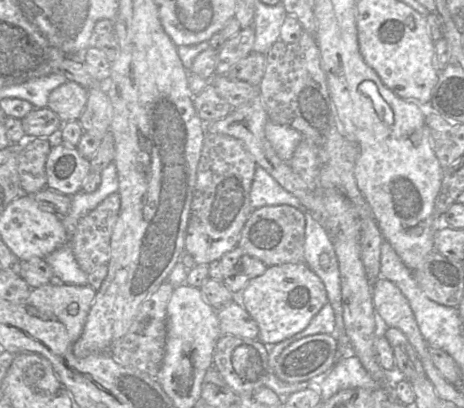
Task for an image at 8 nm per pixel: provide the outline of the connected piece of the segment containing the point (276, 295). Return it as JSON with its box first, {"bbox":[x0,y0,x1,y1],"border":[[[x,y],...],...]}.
{"bbox":[239,263,328,346],"border":[[[285,263],[269,266],[262,275],[250,280],[241,291],[239,301],[257,323],[258,339],[267,346],[273,346],[304,330],[328,302],[328,297],[321,279],[305,263]]]}

